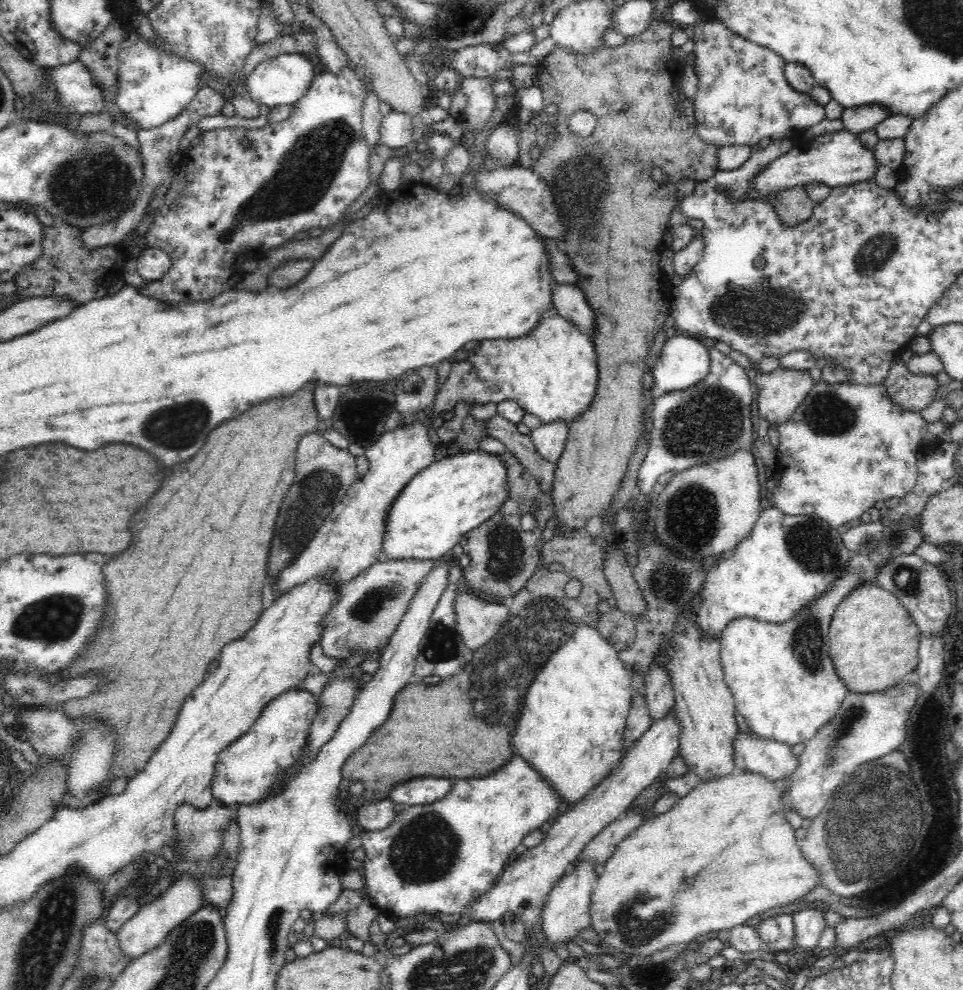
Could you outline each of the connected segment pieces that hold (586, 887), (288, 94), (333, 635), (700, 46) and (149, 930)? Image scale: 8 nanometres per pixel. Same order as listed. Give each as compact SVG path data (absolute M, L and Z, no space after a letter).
M582 861L581 863L576 863L575 867L571 864L571 867L565 870L565 873L551 888L541 912L542 931L546 933L546 939L548 939L551 948L563 946L566 942L574 941L578 938L579 930L591 927L588 906L590 906L590 892L592 892L597 877L596 867Z
M279 54L256 65L247 78L247 88L252 100L265 110L280 105L294 105L306 94L314 77L314 67L304 55Z
M400 559L383 560L370 565L363 570L354 580L347 582L340 588L340 594L336 602L330 606L330 612L322 616L322 632L320 632L320 644L324 655L328 658L348 660L348 657L370 656L380 658L396 627L400 624L405 612L409 609L412 598L417 593L424 577L429 574L437 559Z
M698 20L693 40L699 80L693 97L696 130L708 145L719 148L758 144L762 138L791 139L825 119L822 105L788 84L783 73L785 62L778 53L742 38L720 20Z
M184 874L177 883L170 885L158 898L142 903L139 911L122 925L122 930L117 934L122 952L128 958L140 958L150 949L156 948L162 940L166 939L166 936L169 936L173 928L192 916L201 906L204 906L204 899L200 893L198 879Z

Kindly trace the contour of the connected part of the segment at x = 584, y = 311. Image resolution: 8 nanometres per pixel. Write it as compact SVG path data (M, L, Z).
M560 283L552 286L552 302L556 307L556 314L574 327L578 327L582 333L588 335L593 340L595 335L596 315L594 310L588 305L585 294L579 287Z

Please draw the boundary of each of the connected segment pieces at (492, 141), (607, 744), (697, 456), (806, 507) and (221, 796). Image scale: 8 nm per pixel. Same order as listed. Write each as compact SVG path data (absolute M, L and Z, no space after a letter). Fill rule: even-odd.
M503 121L494 128L484 144L492 158L497 158L503 165L507 165L519 155L517 135L518 129Z
M590 625L579 626L532 682L518 728L512 734L512 748L514 754L526 760L558 794L564 809L580 804L626 754L628 748L624 746L623 737L634 696L631 683L631 672L621 662L619 653Z
M716 347L710 348L709 357L710 370L700 382L682 390L659 392L653 400L650 448L637 474L638 492L643 497L640 501L642 512L633 526L635 538L646 532L645 516L654 494L658 492L655 485L660 475L722 460L740 450L750 452L754 446L756 433L750 419L750 405L756 398L754 384L750 383L750 378L736 361L720 353Z
M824 380L814 385L814 388L804 399L801 406L794 411L791 419L781 424L777 430L780 440L780 448L777 451L777 463L785 467L779 477L779 482L774 484L774 488L772 488L773 505L788 516L814 515L836 529L842 524L848 524L848 522L857 524L860 522L862 514L872 508L876 502L880 502L880 500L885 502L891 498L903 499L906 494L913 492L918 474L917 453L922 443L928 441L931 436L928 432L928 423L924 420L921 413L910 412L890 401L890 396L886 393L884 385L828 384Z
M290 690L268 702L249 732L232 741L219 752L211 780L211 796L226 806L249 805L278 794L286 784L287 770L304 764L305 748L310 728L317 716L317 699L306 690Z

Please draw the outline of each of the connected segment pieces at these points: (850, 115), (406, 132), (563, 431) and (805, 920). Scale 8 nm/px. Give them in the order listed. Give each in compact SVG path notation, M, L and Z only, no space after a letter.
M866 105L852 108L845 108L839 120L842 121L843 128L850 133L859 135L860 133L874 129L877 124L886 120L890 113L886 112L884 105Z
M391 111L383 116L380 125L381 142L388 148L405 148L412 138L412 122L402 112Z
M564 421L543 424L529 432L532 443L542 459L557 465L566 448L569 426Z
M814 905L794 913L793 921L796 926L795 944L797 944L795 950L803 953L804 949L816 949L824 927L827 925L823 914L824 912Z

